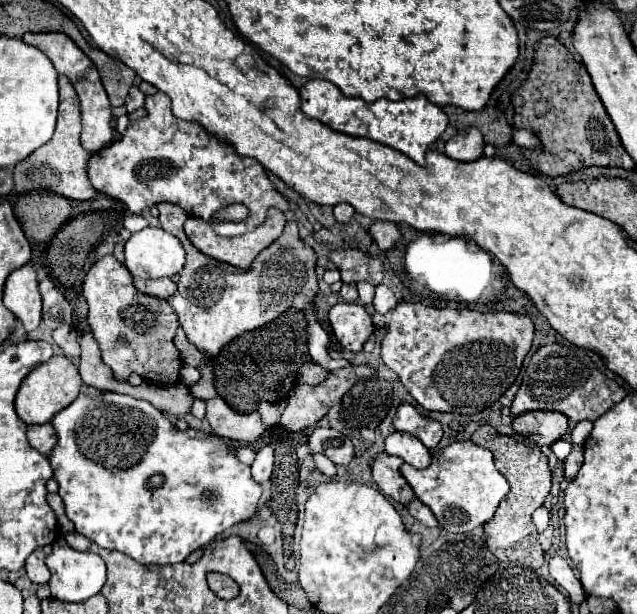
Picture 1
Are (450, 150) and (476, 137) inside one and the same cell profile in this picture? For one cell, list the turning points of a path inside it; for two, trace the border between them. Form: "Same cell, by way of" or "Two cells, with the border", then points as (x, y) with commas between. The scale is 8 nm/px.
Same cell, by way of (458, 156)

